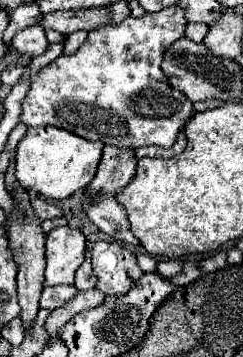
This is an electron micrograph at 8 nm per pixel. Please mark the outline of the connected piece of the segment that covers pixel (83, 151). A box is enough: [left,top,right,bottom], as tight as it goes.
[16,126,100,200]

